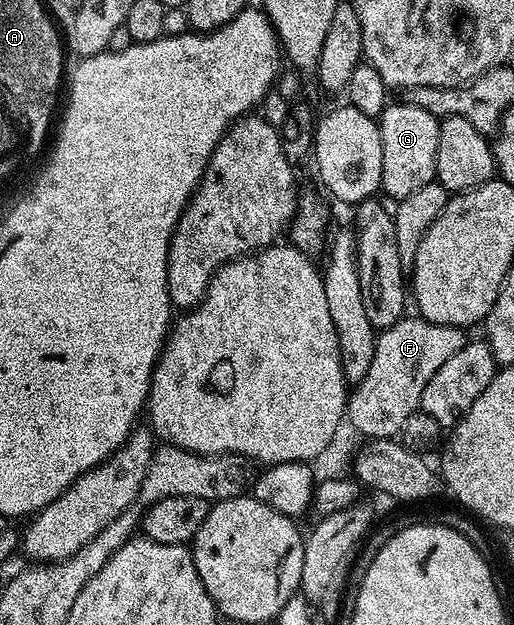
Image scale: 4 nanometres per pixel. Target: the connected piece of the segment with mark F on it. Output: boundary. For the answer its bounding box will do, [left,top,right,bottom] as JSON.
[348,314,467,440]

